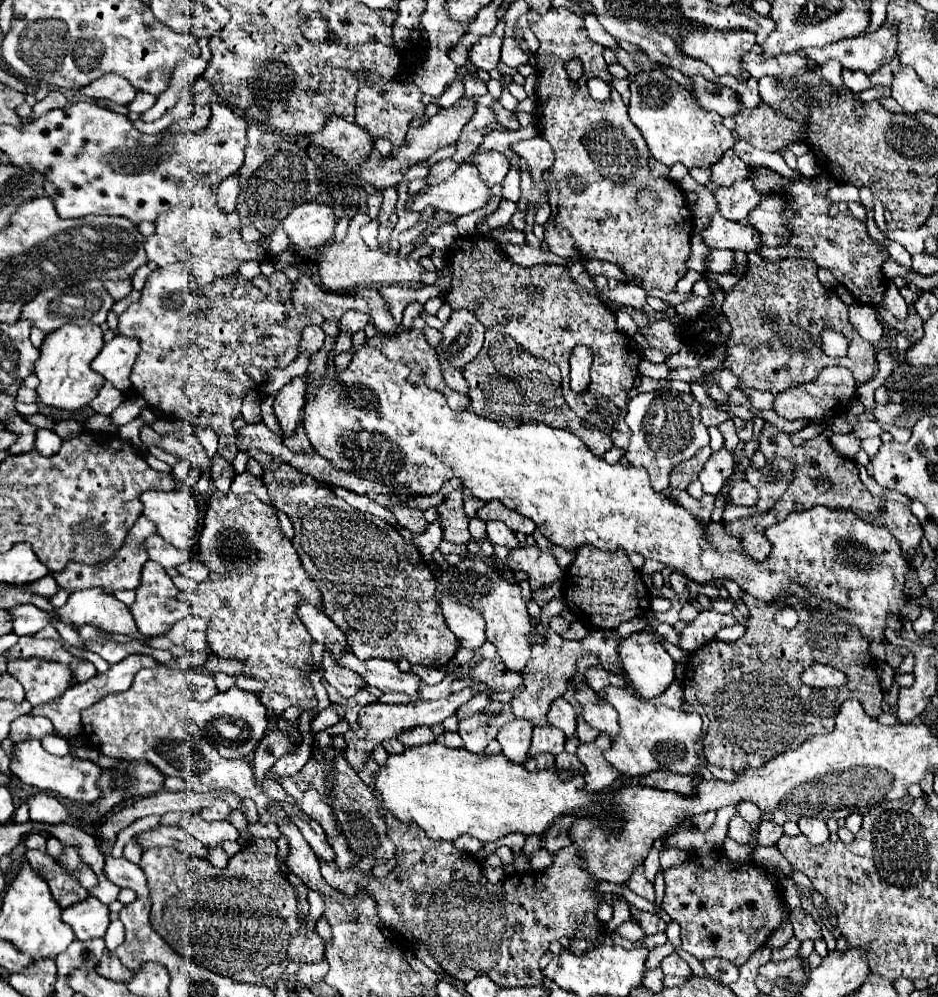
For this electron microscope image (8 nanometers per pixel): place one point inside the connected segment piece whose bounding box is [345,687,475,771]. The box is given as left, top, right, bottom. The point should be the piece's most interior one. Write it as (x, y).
(378, 721)

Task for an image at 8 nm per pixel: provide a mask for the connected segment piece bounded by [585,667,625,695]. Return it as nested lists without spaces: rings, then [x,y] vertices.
[[[589,667],[587,673],[585,673],[585,681],[587,685],[599,695],[603,693],[603,689],[607,685],[625,685],[625,679],[623,677],[617,677],[617,675],[609,675],[605,673],[605,669],[601,667]]]

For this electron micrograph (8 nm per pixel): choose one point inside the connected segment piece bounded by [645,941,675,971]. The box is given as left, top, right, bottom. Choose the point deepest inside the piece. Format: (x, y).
(656, 955)

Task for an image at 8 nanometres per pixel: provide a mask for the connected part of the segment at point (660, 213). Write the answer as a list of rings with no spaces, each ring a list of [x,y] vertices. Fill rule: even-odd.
[[[551,7],[545,15],[535,13],[533,9],[527,11],[529,27],[539,39],[539,51],[535,53],[535,65],[537,65],[537,75],[539,75],[539,87],[535,91],[537,95],[537,129],[543,139],[547,139],[555,151],[555,163],[549,171],[553,181],[557,183],[559,189],[559,201],[557,201],[557,225],[567,229],[573,235],[573,241],[577,245],[577,251],[581,253],[583,259],[601,259],[615,263],[619,269],[623,269],[629,277],[639,277],[643,279],[643,289],[661,289],[665,293],[671,293],[677,285],[677,281],[687,273],[687,257],[691,253],[691,219],[693,213],[685,201],[683,191],[671,181],[671,179],[657,179],[649,173],[647,159],[651,157],[645,139],[641,137],[639,129],[631,123],[627,115],[627,107],[621,101],[621,95],[611,89],[611,97],[607,101],[595,101],[589,91],[587,91],[587,81],[591,77],[599,77],[605,83],[611,85],[613,75],[607,69],[607,63],[603,59],[605,47],[591,41],[587,37],[583,17],[573,13],[571,9],[565,7]],[[571,57],[579,57],[585,67],[585,75],[577,81],[571,83],[571,79],[565,73],[565,63]],[[565,173],[577,173],[585,177],[587,187],[581,193],[573,193],[567,183],[565,183]],[[639,189],[653,189],[659,195],[659,205],[653,211],[643,211],[637,201],[635,193]]]

